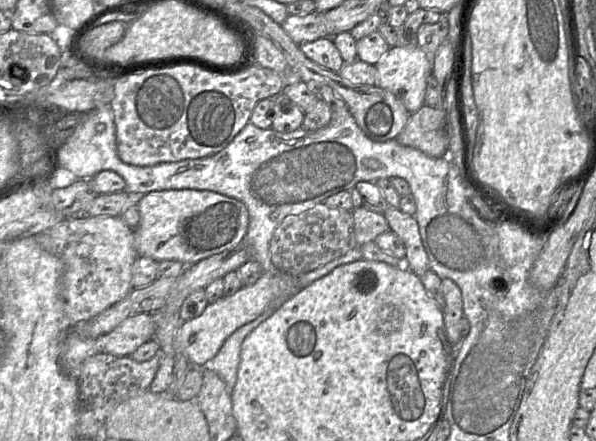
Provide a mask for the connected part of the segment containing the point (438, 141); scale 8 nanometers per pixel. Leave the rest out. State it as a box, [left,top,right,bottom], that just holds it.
[396,104,449,158]

